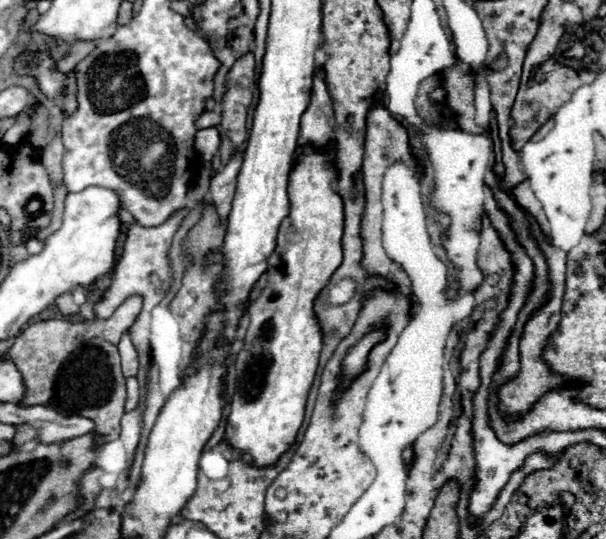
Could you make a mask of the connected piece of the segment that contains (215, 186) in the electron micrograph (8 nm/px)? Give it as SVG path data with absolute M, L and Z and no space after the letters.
M246 144L236 152L236 158L230 160L224 166L224 170L216 172L210 180L210 198L216 202L216 208L218 208L222 218L226 218L230 212L230 204L232 204L234 188L236 188L236 176L238 176L238 170L242 166L244 148L246 148Z

